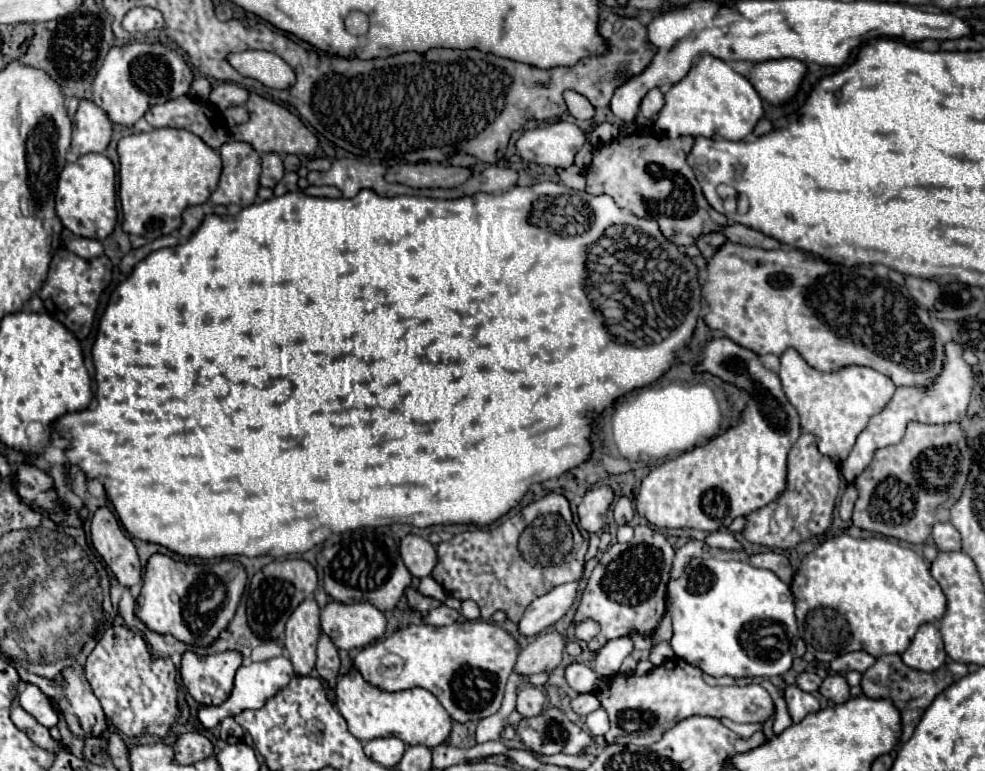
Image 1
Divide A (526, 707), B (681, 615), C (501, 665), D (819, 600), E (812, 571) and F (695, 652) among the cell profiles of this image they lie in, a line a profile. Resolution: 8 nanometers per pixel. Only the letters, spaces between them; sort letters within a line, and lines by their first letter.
A
B F
C
D E

